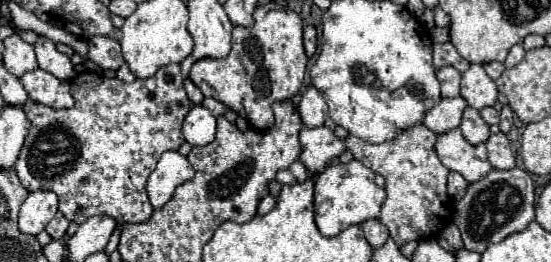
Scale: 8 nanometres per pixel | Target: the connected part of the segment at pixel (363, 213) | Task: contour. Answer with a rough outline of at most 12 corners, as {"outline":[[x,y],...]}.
{"outline":[[352,159],[314,177],[324,237],[380,215],[386,191]]}

